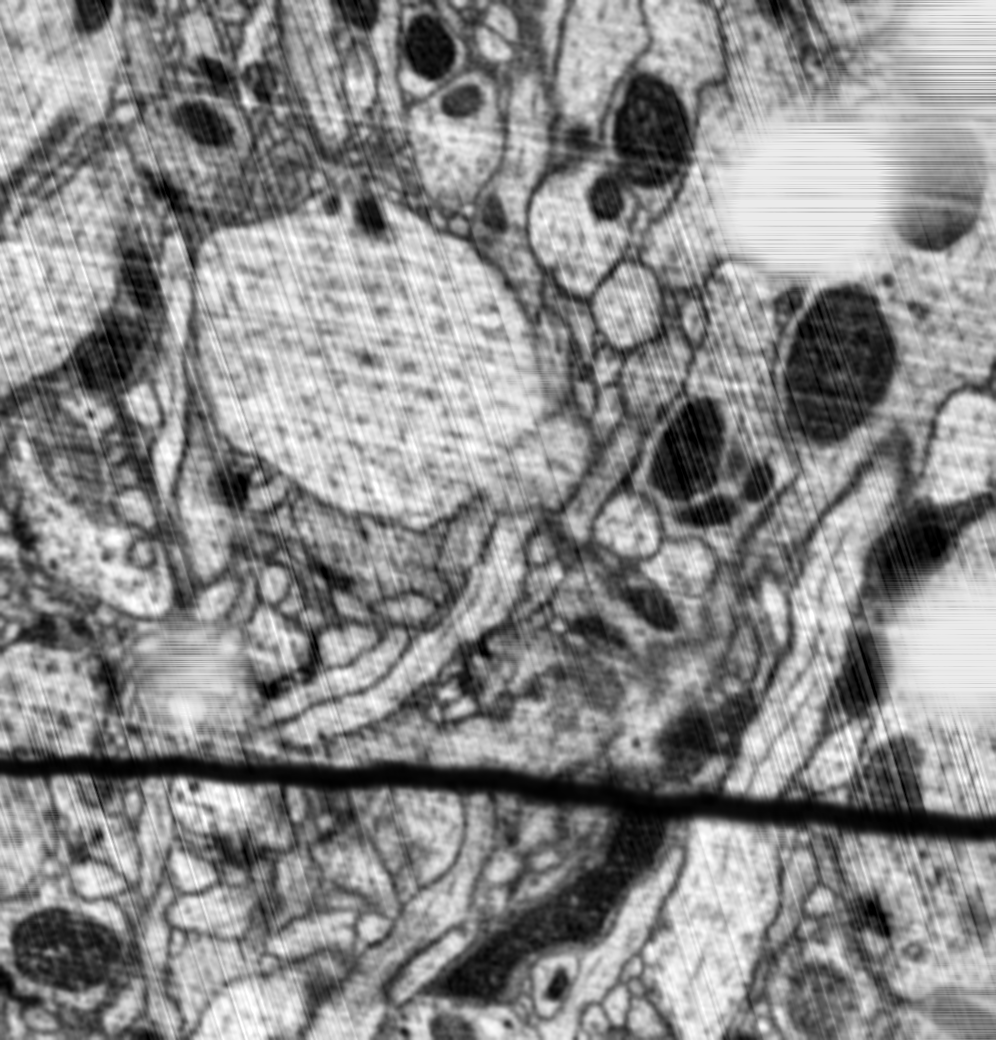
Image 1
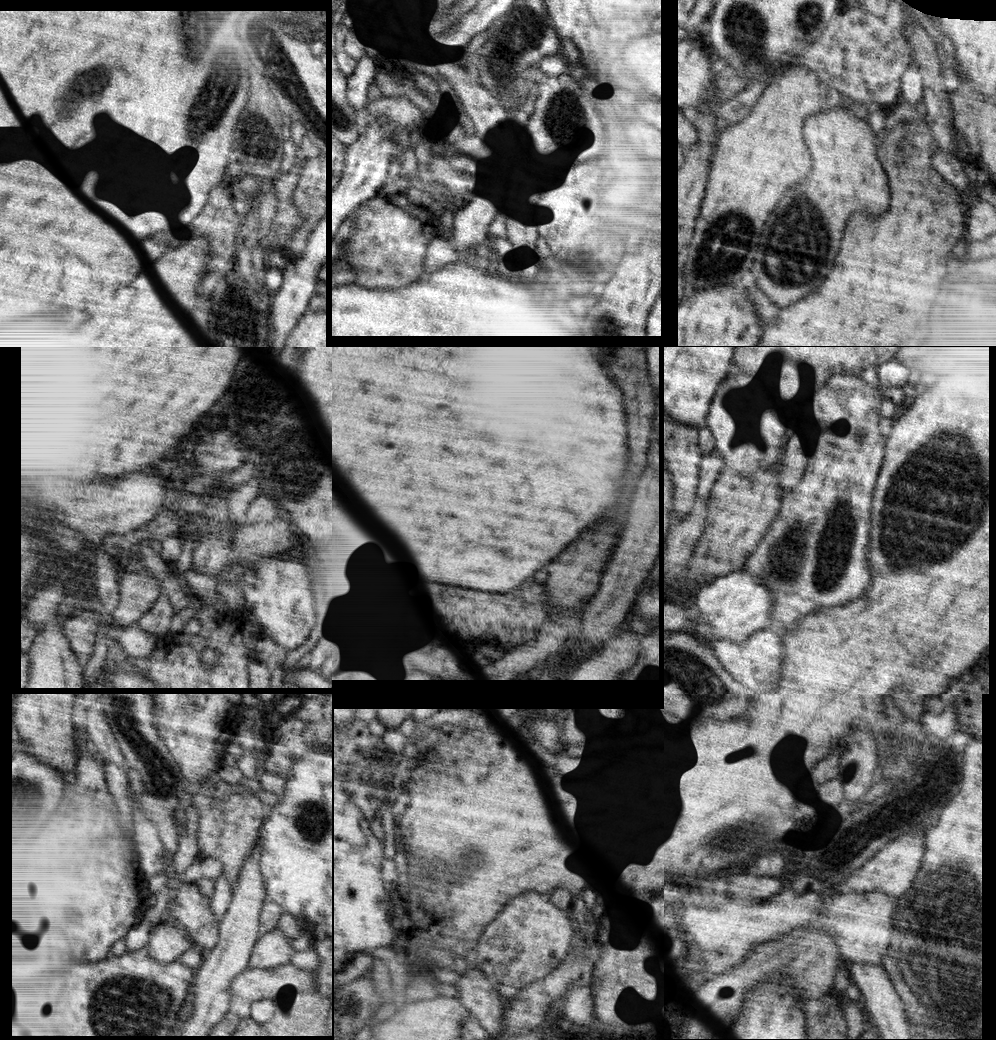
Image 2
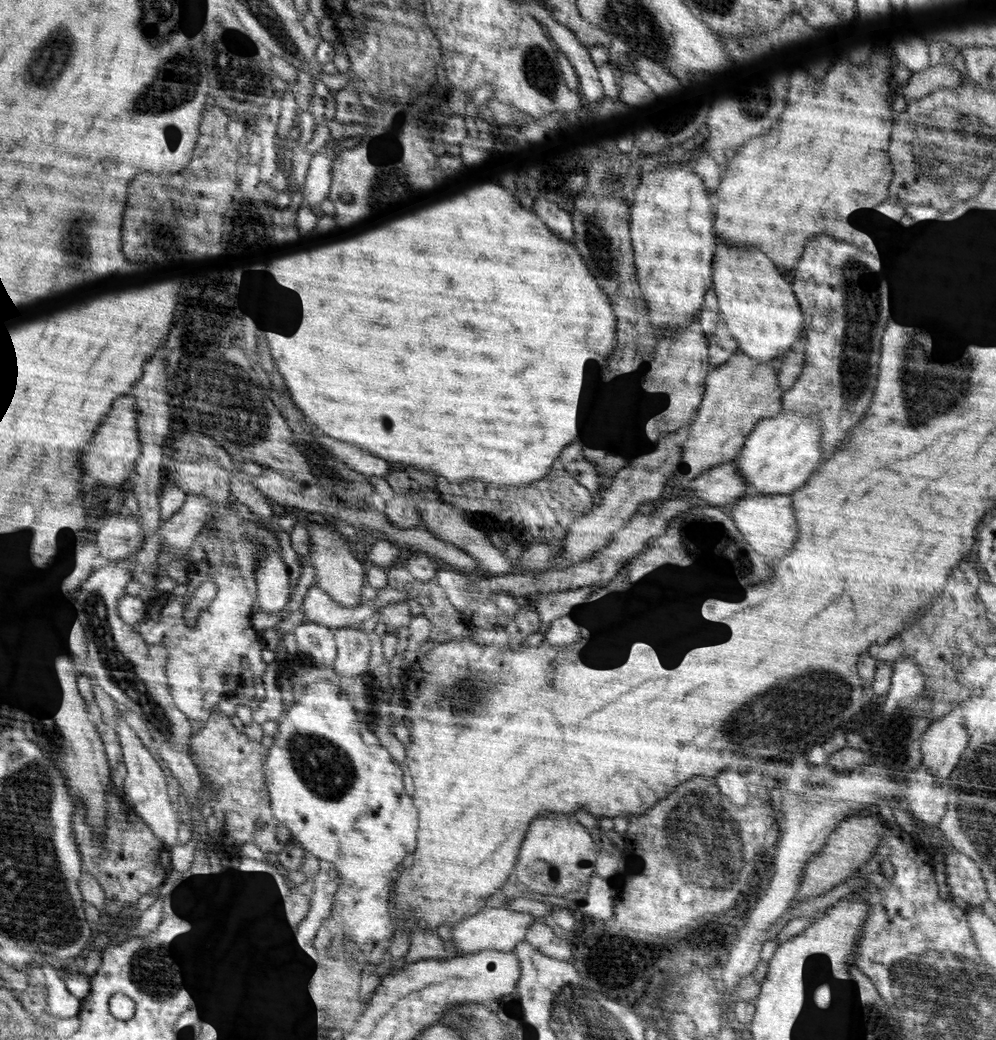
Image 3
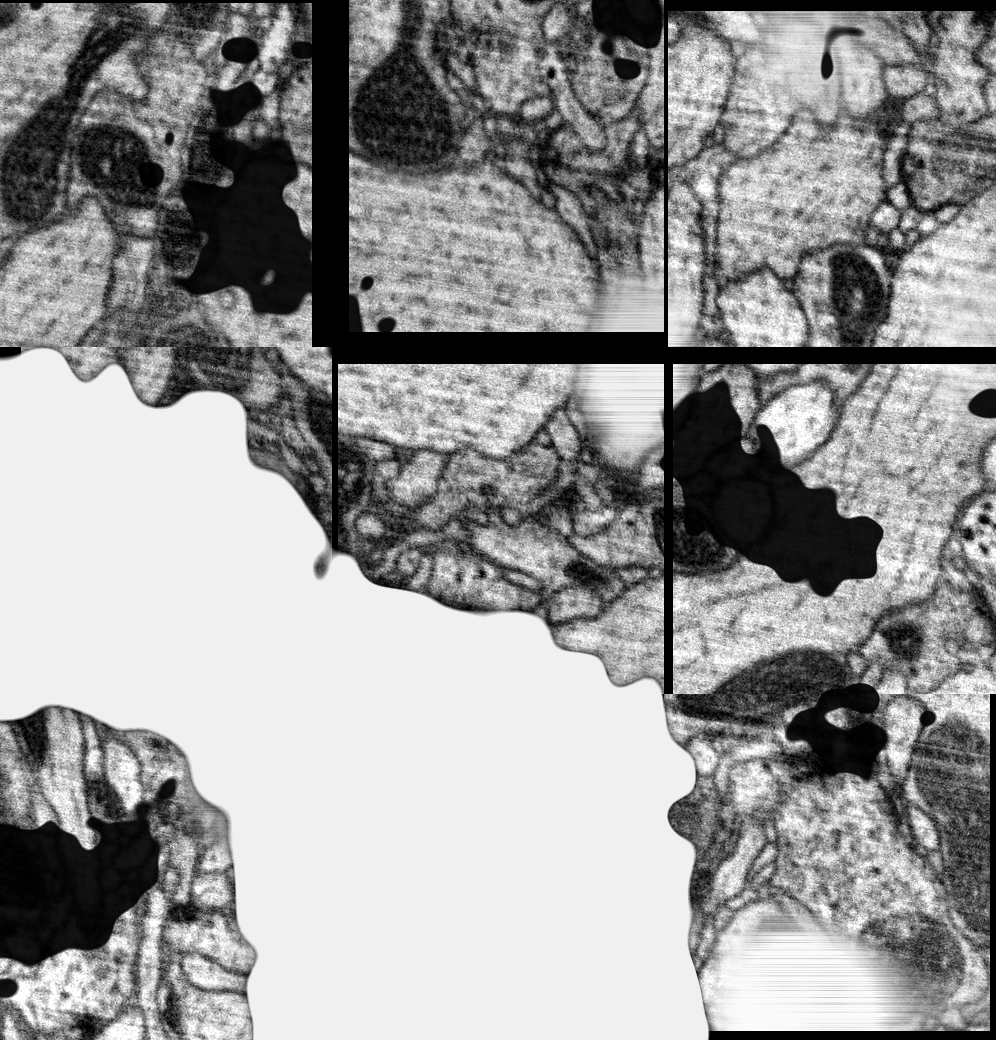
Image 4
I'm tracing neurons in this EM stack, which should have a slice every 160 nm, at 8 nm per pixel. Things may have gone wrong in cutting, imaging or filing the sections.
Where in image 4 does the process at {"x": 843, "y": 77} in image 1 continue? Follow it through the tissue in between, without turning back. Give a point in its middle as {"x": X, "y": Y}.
{"x": 904, "y": 81}

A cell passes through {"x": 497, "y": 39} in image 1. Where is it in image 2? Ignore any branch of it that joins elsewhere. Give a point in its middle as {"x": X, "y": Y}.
{"x": 651, "y": 143}

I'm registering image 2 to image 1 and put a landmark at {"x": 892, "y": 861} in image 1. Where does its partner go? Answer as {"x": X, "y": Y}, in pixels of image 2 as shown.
{"x": 939, "y": 1021}

